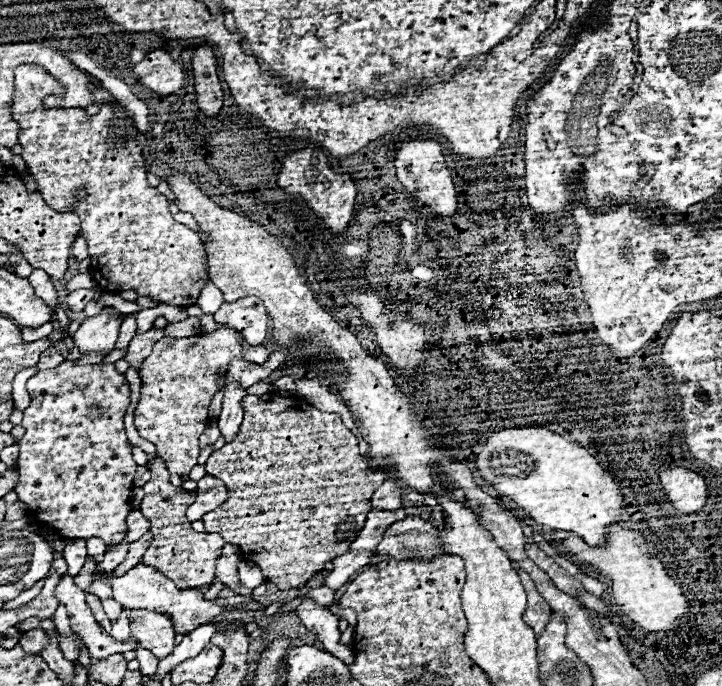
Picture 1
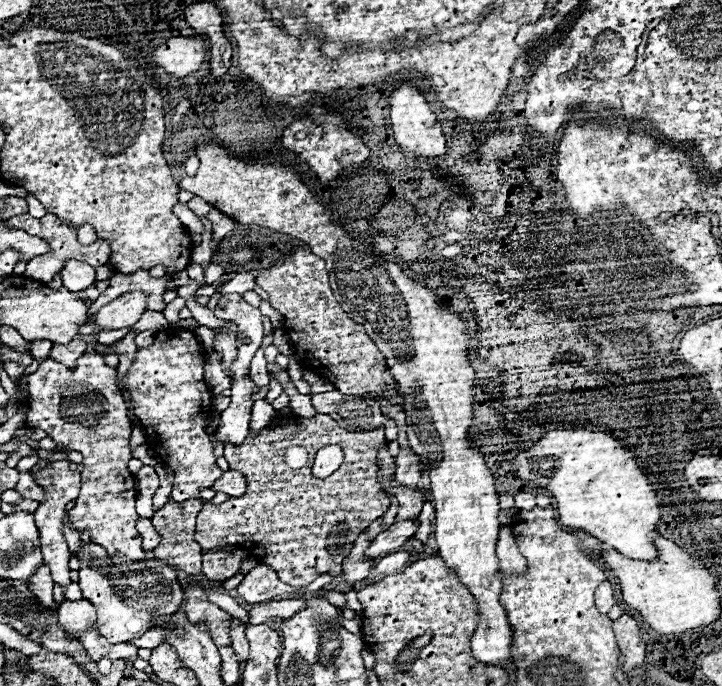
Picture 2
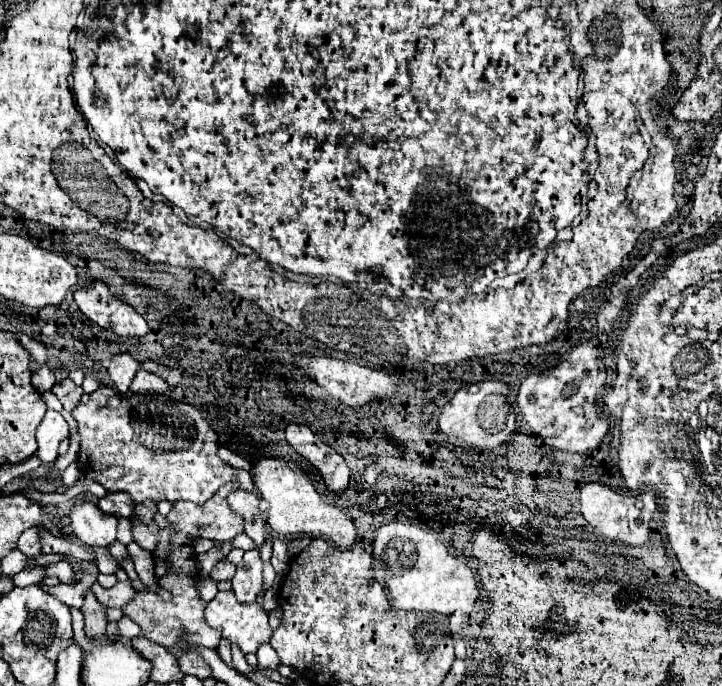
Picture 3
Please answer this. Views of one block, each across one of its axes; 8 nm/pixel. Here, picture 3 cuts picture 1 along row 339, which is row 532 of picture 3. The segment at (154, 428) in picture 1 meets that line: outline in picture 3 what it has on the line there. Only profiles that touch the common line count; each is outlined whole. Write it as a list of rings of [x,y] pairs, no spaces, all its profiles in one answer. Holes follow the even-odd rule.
[[[228,484],[226,488],[220,488],[208,502],[204,502],[202,506],[196,506],[194,502],[176,502],[172,504],[170,514],[166,516],[170,522],[170,528],[162,528],[160,530],[160,540],[158,540],[158,548],[154,550],[154,574],[158,584],[164,590],[170,590],[174,594],[174,598],[168,602],[162,602],[156,592],[152,590],[144,590],[144,592],[136,592],[136,596],[122,608],[122,612],[132,618],[136,624],[140,624],[142,634],[148,640],[154,640],[158,644],[162,644],[164,648],[176,648],[180,630],[186,628],[188,630],[188,644],[202,644],[208,648],[216,648],[220,642],[220,632],[216,628],[210,628],[204,620],[204,608],[206,602],[200,600],[198,592],[196,592],[196,578],[198,578],[198,568],[196,568],[196,560],[194,560],[194,548],[192,542],[196,538],[214,538],[214,540],[232,540],[236,534],[244,532],[244,524],[242,518],[232,512],[228,508],[226,496],[236,490],[234,484]],[[152,618],[158,620],[158,626],[148,624]]]

